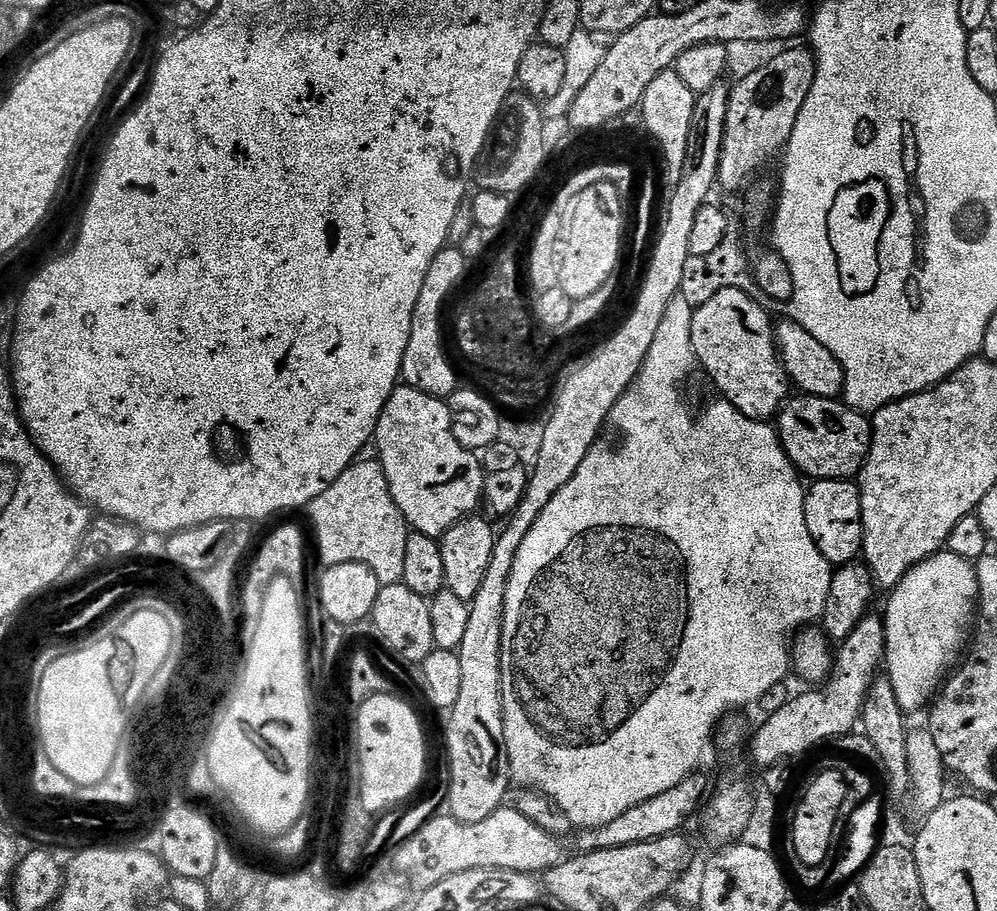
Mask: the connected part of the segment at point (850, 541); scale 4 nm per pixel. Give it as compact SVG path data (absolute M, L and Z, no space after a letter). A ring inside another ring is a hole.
M851 479L817 480L804 493L804 513L810 538L834 566L851 564L864 546L860 489ZM813 487L813 488L812 488Z

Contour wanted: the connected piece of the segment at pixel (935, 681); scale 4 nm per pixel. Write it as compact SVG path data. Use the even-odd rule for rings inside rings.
M947 550L936 552L922 563L915 564L895 588L891 589L888 609L882 612L884 659L888 681L890 686L894 686L894 698L905 714L912 714L919 708L927 709L945 683L946 677L957 667L974 628L979 595L973 561L958 558L958 554Z

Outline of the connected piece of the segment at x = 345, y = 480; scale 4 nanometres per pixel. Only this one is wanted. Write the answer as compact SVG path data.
M379 459L350 465L325 492L307 505L306 512L312 515L321 565L354 562L374 570L374 578L378 578L381 586L403 581L410 529L390 494Z

